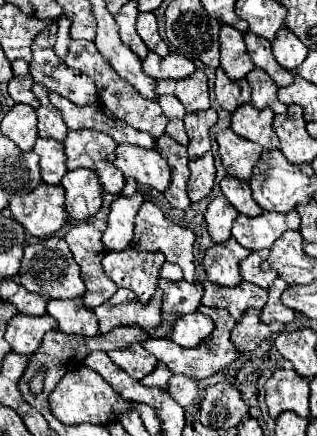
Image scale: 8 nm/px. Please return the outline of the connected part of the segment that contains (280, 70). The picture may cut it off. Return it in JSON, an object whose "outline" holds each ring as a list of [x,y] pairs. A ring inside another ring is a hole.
{"outline":[[[247,32],[245,34],[245,44],[247,44],[247,52],[251,56],[251,60],[255,62],[257,68],[265,70],[273,82],[277,86],[289,86],[295,78],[295,74],[291,70],[285,70],[273,56],[271,52],[271,42],[261,38],[261,36],[255,36],[253,32]]]}

